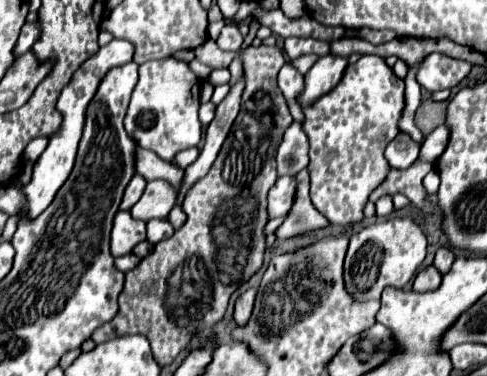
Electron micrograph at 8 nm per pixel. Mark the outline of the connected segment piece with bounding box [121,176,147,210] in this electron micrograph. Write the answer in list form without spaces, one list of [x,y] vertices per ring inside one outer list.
[[[133,176],[133,180],[129,182],[129,186],[125,188],[125,196],[123,196],[123,202],[121,202],[121,210],[129,210],[143,194],[145,190],[145,178],[143,176]]]

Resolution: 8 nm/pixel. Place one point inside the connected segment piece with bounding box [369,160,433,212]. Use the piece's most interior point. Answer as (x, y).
(407, 182)

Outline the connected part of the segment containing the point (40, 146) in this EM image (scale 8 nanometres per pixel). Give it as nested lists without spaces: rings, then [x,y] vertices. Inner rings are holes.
[[[39,137],[32,140],[25,148],[23,158],[29,162],[35,162],[47,147],[49,137]]]

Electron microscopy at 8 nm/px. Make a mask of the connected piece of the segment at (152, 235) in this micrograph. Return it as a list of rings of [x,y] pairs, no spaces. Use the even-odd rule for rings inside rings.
[[[149,220],[147,224],[147,242],[157,244],[163,238],[169,238],[173,234],[173,226],[167,220]]]

